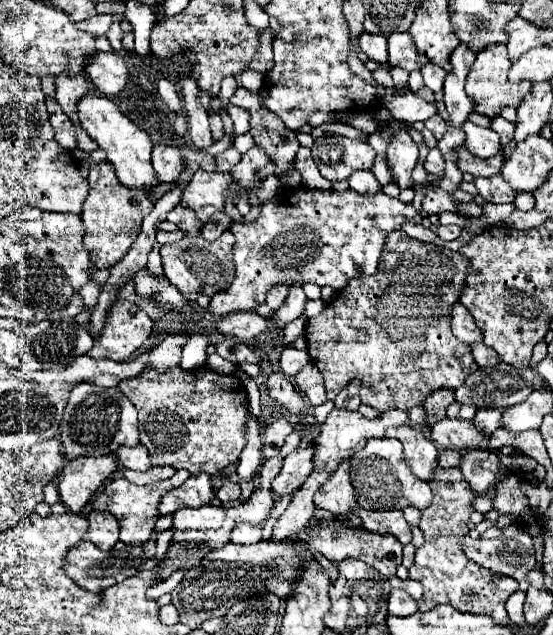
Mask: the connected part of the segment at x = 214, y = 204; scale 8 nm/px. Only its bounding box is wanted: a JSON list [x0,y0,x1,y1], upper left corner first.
[182,169,232,223]

